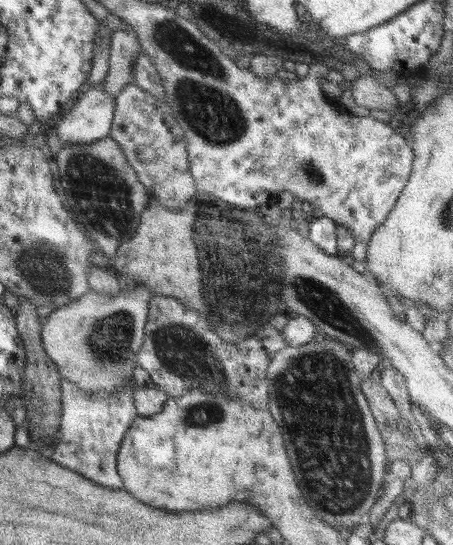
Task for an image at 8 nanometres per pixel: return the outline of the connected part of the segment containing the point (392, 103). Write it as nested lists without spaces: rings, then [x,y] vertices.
[[[361,76],[351,82],[351,91],[359,109],[379,109],[396,111],[400,106],[399,100],[391,88],[379,83],[372,76]]]

